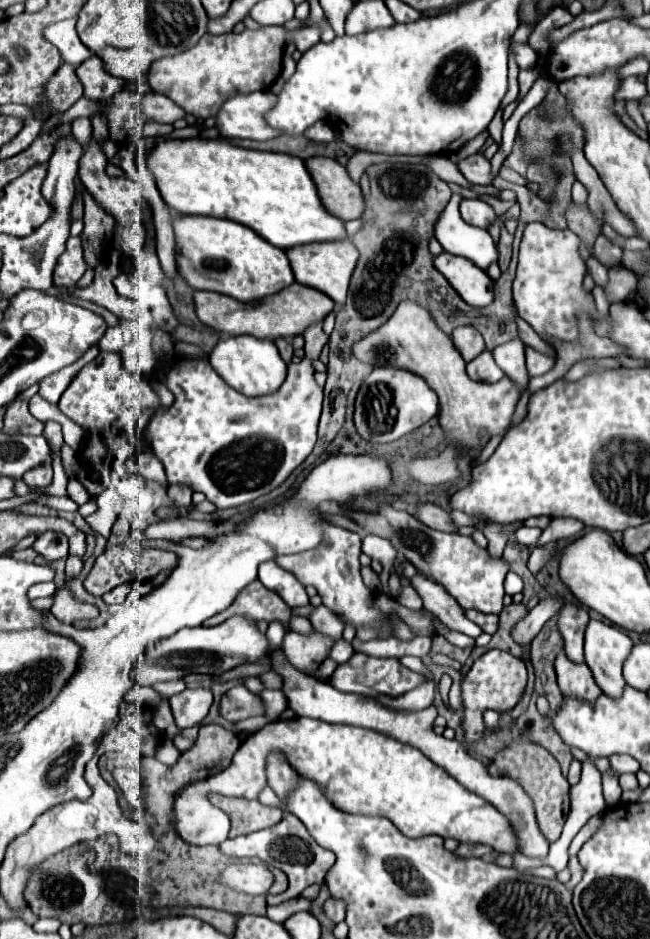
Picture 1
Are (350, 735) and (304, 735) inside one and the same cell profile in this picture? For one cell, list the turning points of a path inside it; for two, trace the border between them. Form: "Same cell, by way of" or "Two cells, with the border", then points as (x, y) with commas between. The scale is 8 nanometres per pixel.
Same cell, by way of (347, 740)

